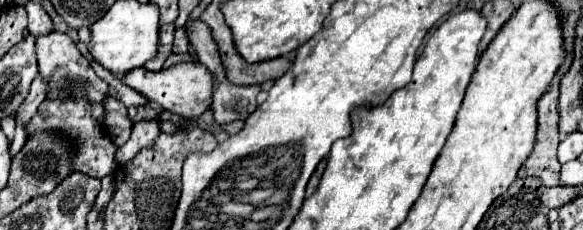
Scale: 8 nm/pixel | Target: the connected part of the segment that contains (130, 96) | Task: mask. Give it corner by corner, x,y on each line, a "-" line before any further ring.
79,41
76,45
81,54
87,58
97,76
99,76
102,80
105,80
111,88
115,88
115,90
117,90
117,98
119,98
125,106
139,106
139,104
145,104
145,102
147,102
147,98
143,98
143,96
141,96
139,92
135,92
133,88
125,86
121,80
117,80
117,76
113,76
111,72
97,63
89,54
85,44

